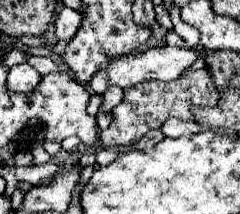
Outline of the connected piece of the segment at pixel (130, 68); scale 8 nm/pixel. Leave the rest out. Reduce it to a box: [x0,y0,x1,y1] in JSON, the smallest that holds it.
[91,45,203,95]

